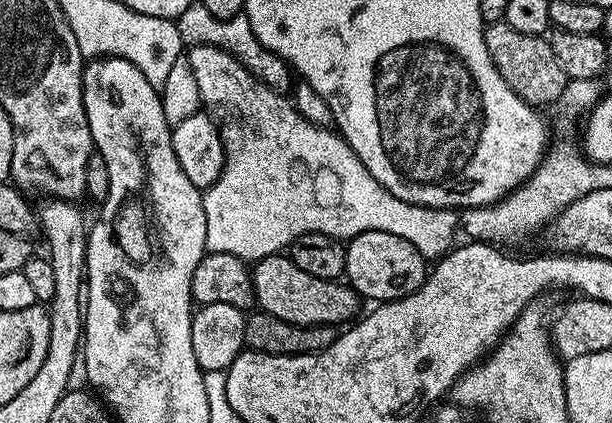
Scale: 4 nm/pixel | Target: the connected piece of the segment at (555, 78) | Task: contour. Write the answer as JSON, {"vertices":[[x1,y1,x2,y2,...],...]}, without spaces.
{"vertices":[[505,22,490,23,485,28,485,40,487,41,487,53,499,69,503,81,511,85,511,89,523,101,527,101,533,107,545,109,545,106,556,104,565,87,565,74,555,57,555,49,551,49,548,38,545,35,532,35,531,33,519,33,511,29,511,25]]}

